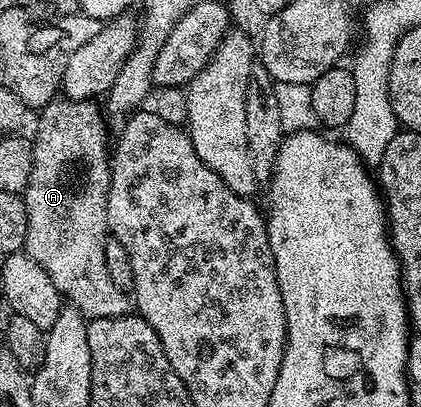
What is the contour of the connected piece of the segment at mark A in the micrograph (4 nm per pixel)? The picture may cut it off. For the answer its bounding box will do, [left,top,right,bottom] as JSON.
[22,98,134,320]

